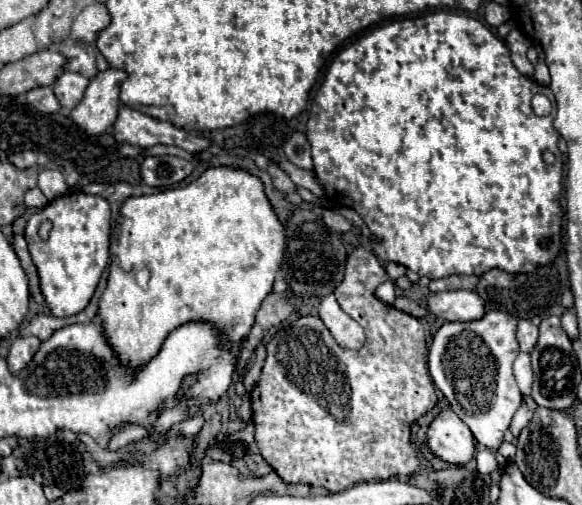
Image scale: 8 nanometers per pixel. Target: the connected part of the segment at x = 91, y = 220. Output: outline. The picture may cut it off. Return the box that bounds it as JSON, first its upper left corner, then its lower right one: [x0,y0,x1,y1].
[25,192,111,316]

